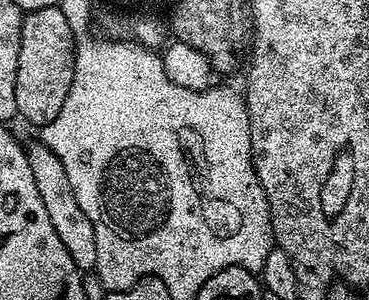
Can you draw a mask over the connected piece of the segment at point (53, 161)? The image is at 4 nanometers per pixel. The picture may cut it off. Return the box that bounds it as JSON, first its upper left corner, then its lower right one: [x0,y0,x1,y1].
[25,141,97,272]

